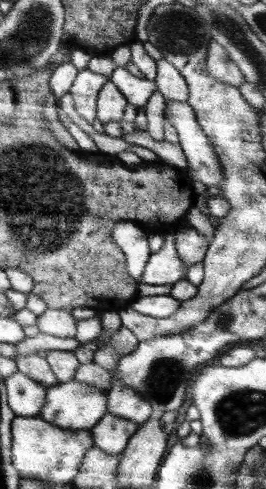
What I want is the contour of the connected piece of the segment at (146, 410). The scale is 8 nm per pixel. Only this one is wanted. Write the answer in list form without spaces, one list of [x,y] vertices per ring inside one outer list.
[[[115,377],[111,379],[107,398],[107,413],[113,413],[138,425],[145,424],[152,415],[152,406],[121,379]]]

